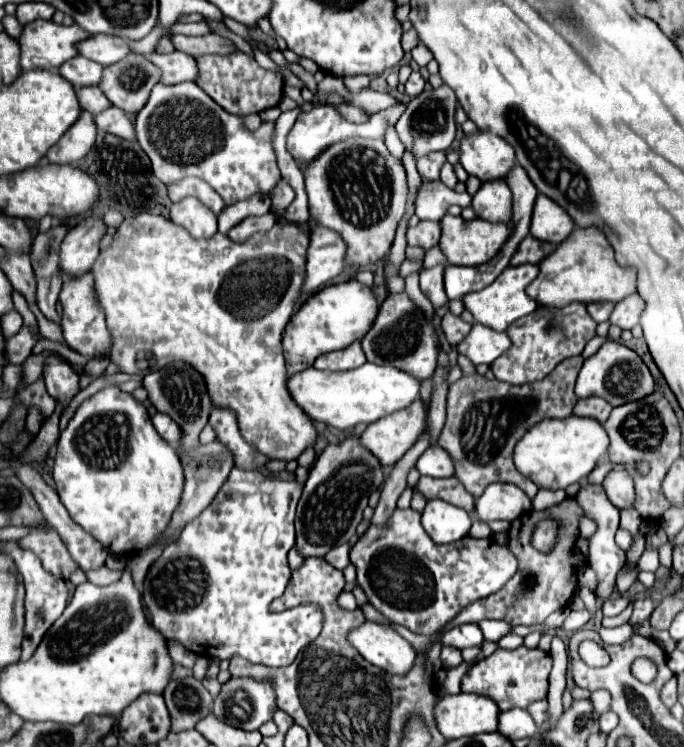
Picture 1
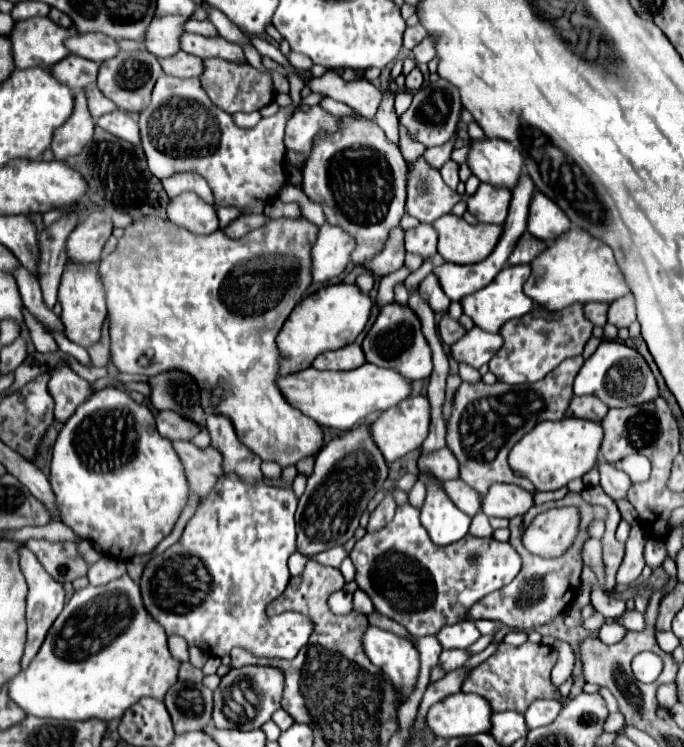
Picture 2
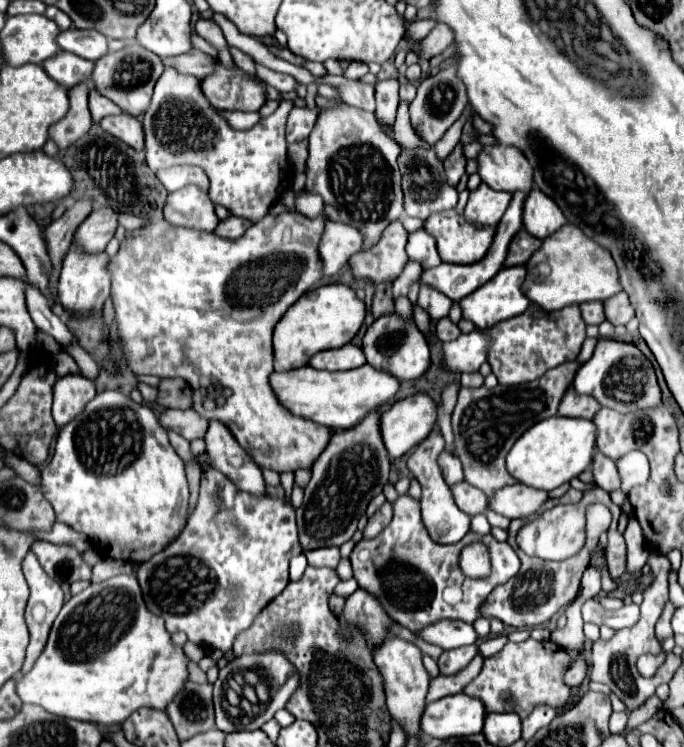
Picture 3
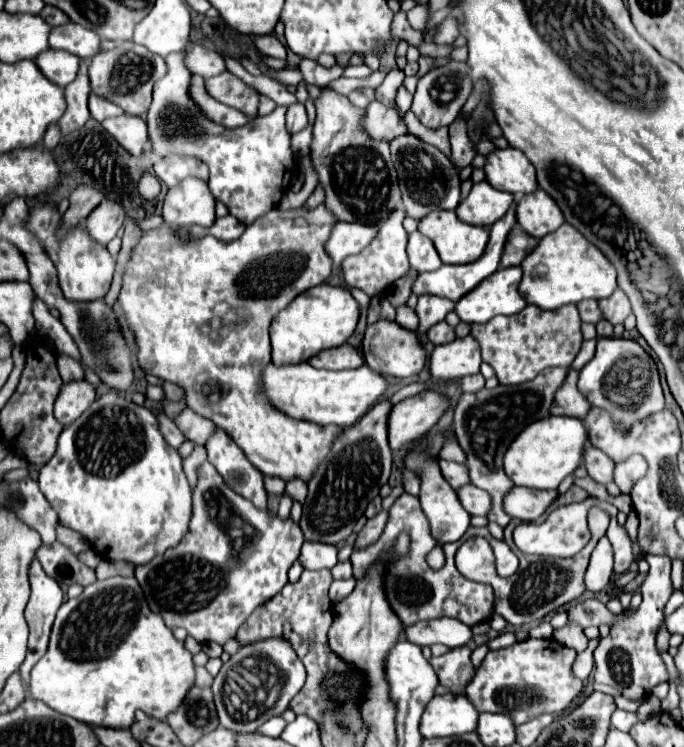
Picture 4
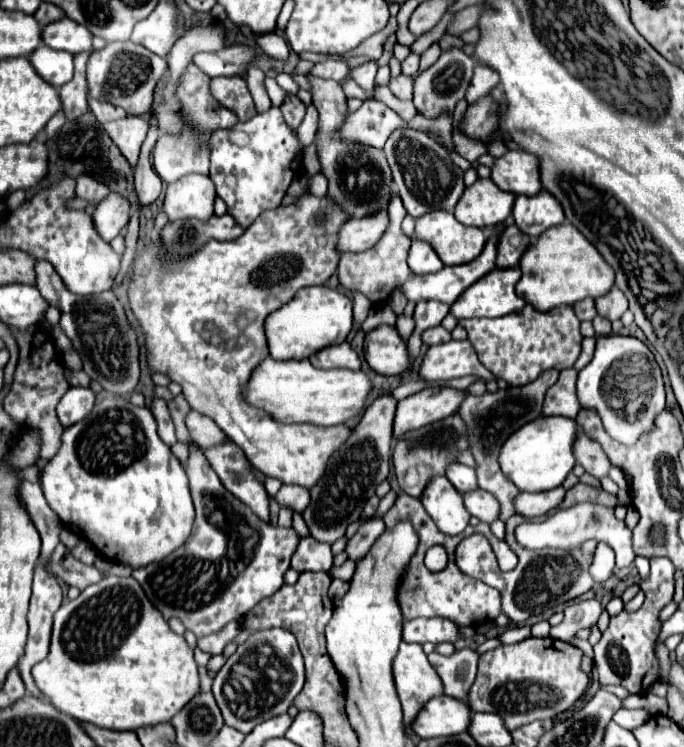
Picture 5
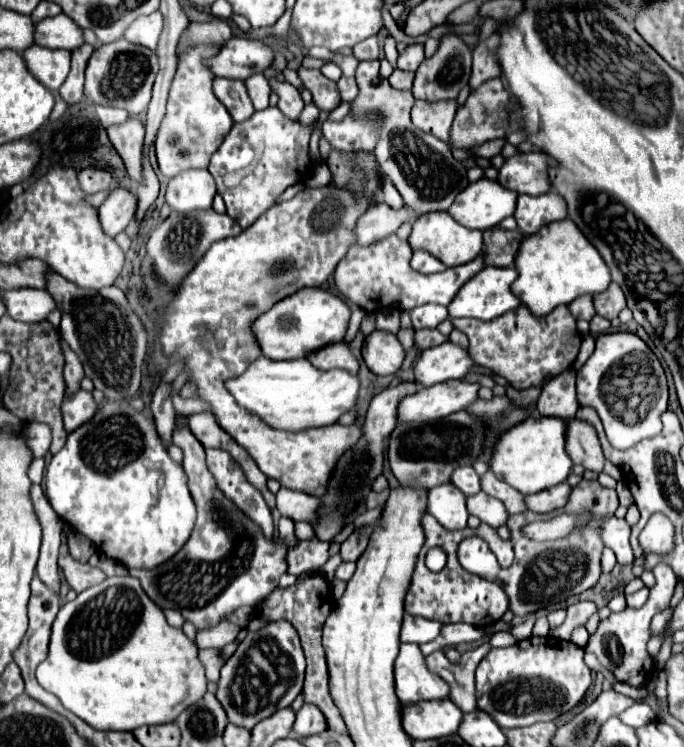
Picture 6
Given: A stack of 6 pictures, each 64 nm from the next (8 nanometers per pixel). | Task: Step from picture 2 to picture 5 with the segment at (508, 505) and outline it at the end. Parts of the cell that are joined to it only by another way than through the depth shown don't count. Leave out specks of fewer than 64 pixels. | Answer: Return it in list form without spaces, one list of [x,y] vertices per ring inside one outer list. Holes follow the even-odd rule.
[[[554,488],[548,492],[520,492],[514,500],[514,510],[520,516],[526,518],[536,518],[536,516],[544,516],[546,512],[550,512],[552,508],[556,508],[562,498],[564,498],[564,488]]]

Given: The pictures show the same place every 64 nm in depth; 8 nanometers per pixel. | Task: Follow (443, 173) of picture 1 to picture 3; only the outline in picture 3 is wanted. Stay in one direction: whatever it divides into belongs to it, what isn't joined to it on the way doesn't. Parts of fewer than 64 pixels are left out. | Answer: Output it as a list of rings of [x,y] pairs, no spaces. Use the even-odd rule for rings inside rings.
[[[458,144],[454,152],[444,160],[444,172],[446,172],[448,184],[456,186],[460,182],[460,178],[464,176],[464,166],[466,166],[466,160],[462,156],[462,144]]]

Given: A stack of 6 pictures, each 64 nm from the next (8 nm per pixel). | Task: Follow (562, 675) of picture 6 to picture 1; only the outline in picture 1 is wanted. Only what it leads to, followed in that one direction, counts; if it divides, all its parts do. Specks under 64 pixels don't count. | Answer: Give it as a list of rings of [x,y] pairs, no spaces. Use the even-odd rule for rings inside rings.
[[[520,646],[516,650],[502,650],[496,652],[478,664],[474,664],[462,678],[462,692],[474,692],[492,698],[500,710],[510,708],[528,708],[532,702],[546,698],[548,694],[548,674],[552,668],[550,654],[538,648]]]

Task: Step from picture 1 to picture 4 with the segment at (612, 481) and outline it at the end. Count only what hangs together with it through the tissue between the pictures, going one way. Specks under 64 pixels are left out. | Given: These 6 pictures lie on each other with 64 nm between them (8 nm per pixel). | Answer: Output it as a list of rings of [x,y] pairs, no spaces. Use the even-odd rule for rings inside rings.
[[[590,444],[584,450],[584,466],[588,470],[588,476],[604,486],[614,480],[614,462],[602,450]]]

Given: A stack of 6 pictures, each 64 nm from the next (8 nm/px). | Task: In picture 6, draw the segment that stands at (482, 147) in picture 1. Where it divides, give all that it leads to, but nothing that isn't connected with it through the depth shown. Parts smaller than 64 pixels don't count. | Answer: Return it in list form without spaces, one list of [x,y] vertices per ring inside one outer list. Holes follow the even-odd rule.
[[[540,152],[510,156],[498,170],[498,184],[504,184],[504,188],[514,190],[518,194],[538,196],[550,190],[548,168],[552,164],[554,162]]]

